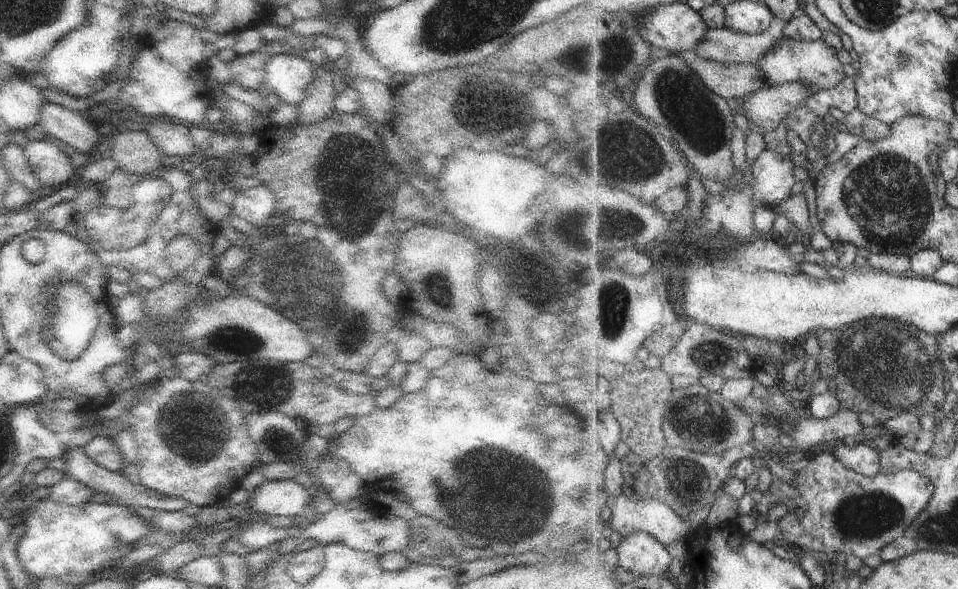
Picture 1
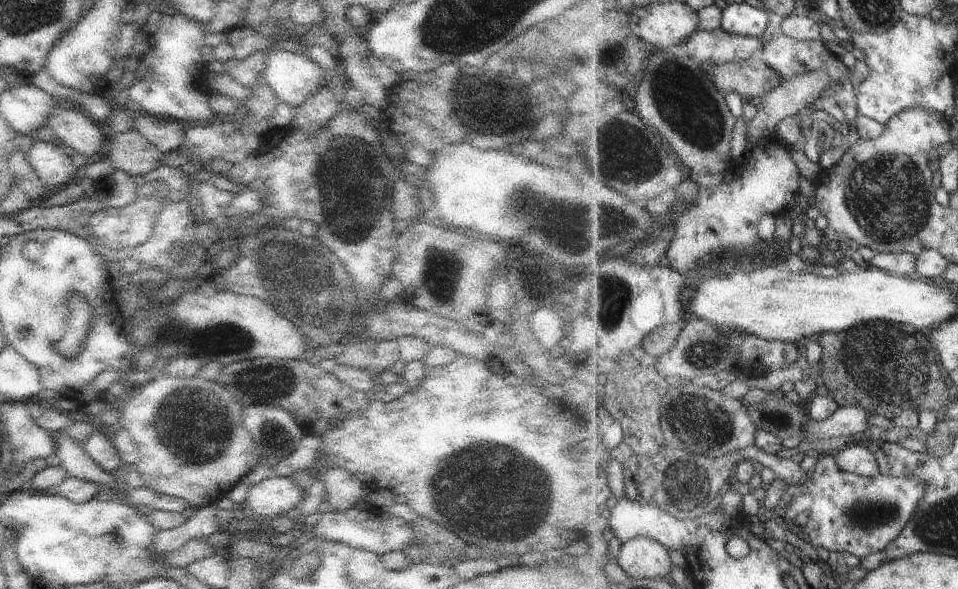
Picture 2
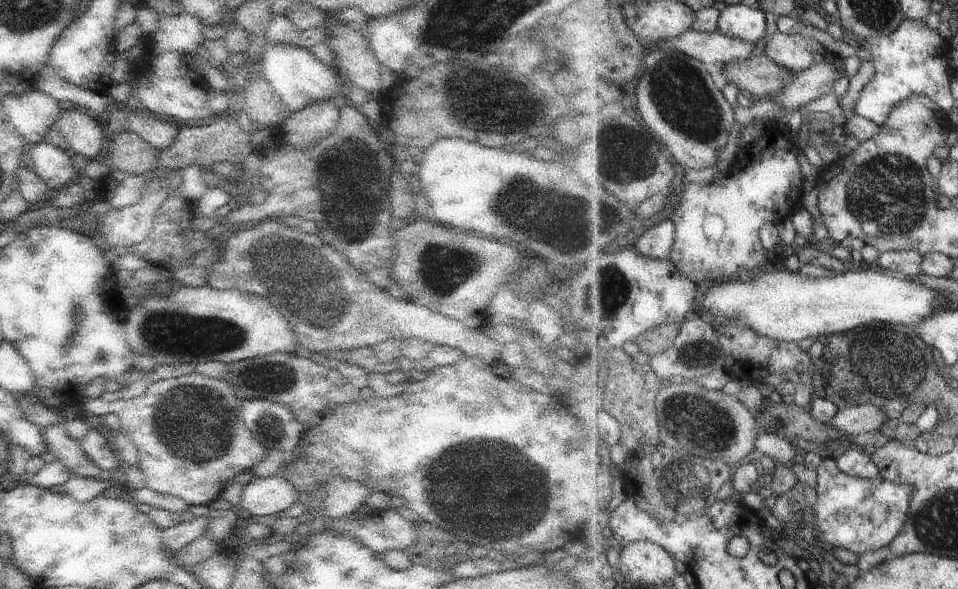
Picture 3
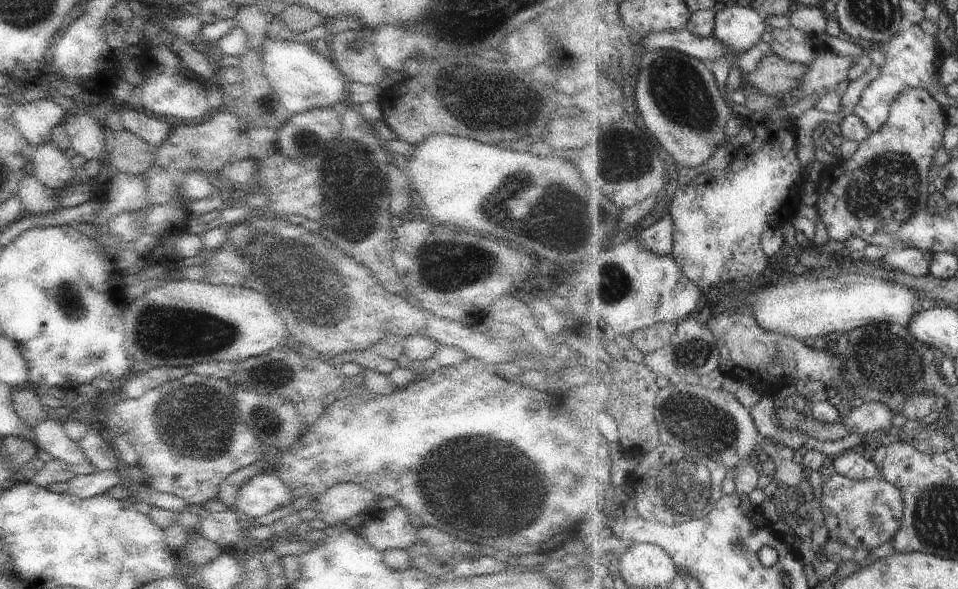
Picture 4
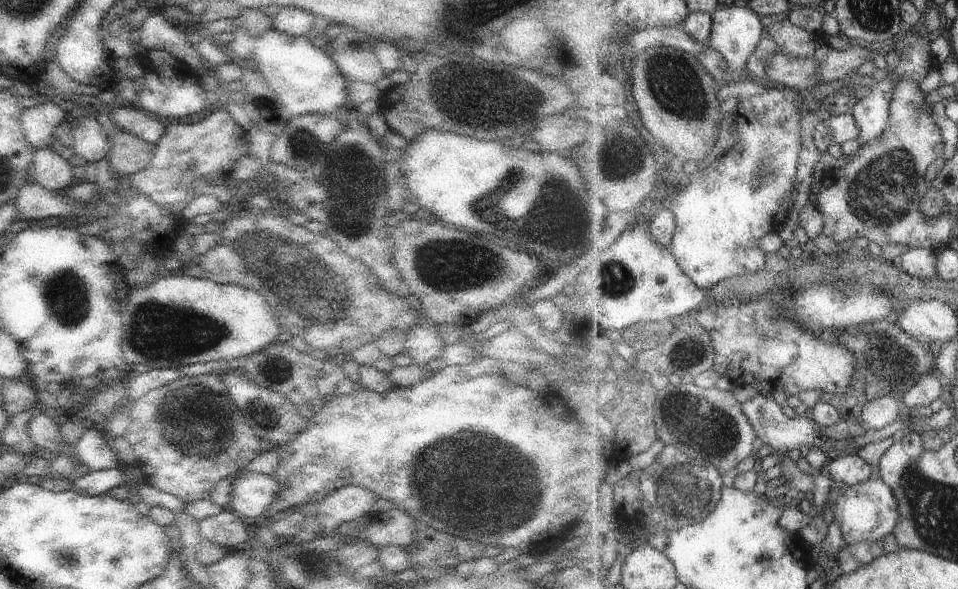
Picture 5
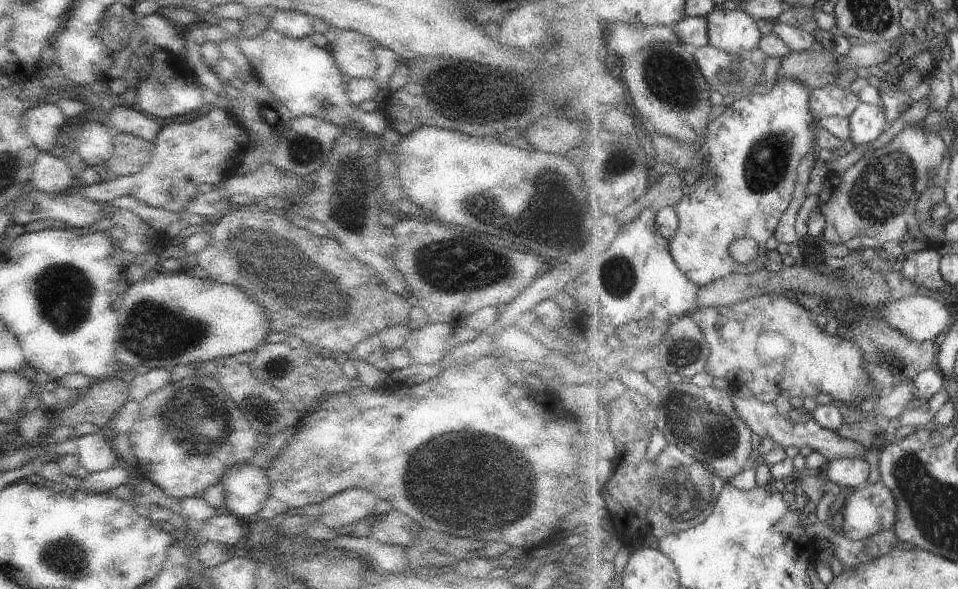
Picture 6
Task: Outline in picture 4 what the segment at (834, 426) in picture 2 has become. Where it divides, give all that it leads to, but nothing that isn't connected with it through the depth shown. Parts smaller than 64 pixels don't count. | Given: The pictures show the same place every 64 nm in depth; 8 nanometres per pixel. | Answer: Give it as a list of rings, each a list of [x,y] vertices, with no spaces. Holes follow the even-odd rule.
[[[871,401],[852,408],[847,417],[841,418],[846,425],[849,425],[857,434],[869,434],[877,430],[885,430],[893,424],[896,412],[885,403]]]

